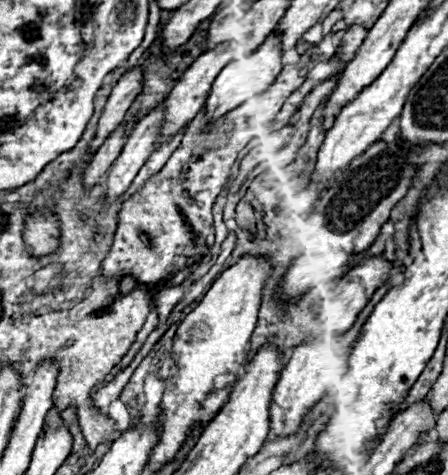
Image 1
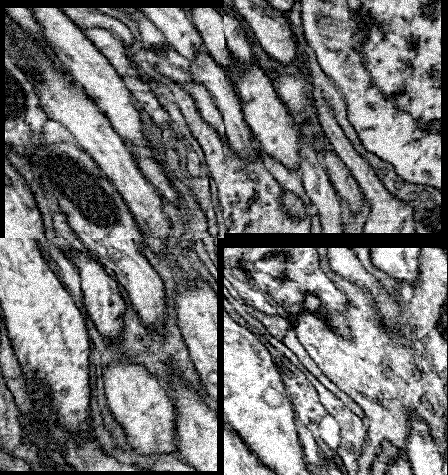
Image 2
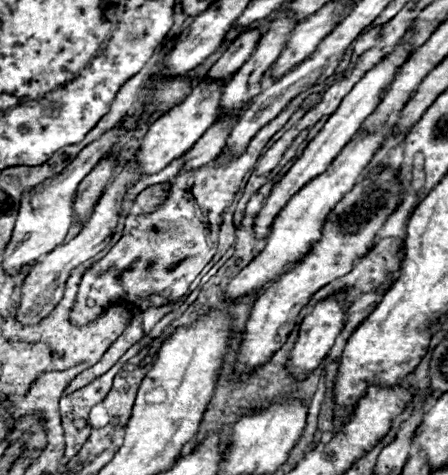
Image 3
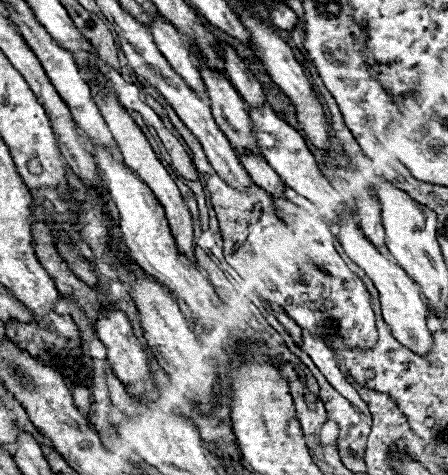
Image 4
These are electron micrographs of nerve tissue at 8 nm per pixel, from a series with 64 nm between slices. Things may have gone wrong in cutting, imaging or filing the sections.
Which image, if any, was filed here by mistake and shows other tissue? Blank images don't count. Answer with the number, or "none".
none

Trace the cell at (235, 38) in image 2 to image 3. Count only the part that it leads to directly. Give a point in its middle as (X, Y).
(234, 57)

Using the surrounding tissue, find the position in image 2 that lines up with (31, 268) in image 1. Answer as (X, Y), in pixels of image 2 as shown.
(404, 279)

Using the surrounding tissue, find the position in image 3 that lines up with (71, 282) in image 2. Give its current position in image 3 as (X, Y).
(362, 308)

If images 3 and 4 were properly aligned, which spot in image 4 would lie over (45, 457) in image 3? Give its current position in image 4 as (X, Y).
(378, 472)

